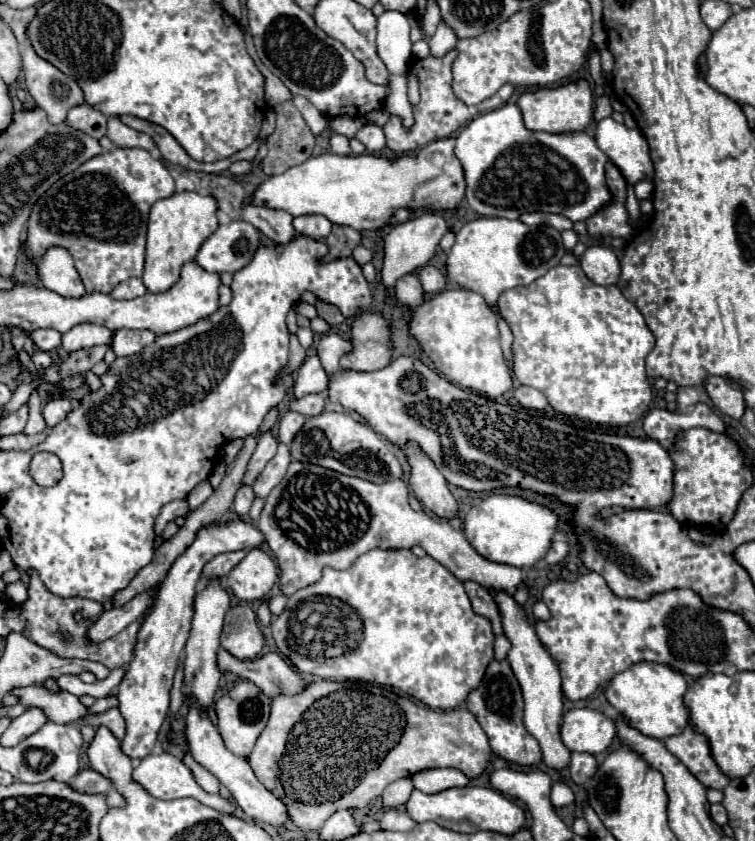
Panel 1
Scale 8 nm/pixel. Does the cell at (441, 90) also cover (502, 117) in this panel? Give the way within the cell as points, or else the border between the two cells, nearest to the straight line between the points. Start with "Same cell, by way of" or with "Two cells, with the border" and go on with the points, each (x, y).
Two cells, with the border (455, 135), (476, 115), (481, 115), (484, 111), (496, 110), (508, 101), (513, 100)

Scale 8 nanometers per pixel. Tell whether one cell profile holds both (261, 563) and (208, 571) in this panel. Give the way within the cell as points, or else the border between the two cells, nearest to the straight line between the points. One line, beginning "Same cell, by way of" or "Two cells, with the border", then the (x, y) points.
Two cells, with the border (225, 580), (226, 575), (229, 574), (229, 572), (231, 572), (231, 570), (233, 570), (233, 568), (247, 555), (249, 549)

